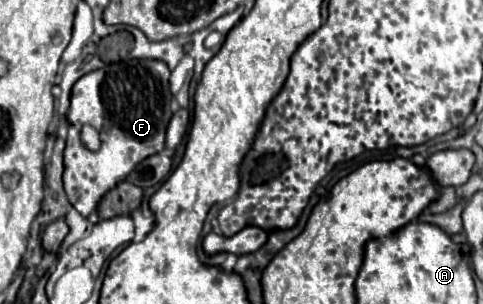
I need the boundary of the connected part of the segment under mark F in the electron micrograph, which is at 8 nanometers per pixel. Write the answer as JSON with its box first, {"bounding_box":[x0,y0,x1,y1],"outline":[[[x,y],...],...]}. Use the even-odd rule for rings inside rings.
{"bounding_box":[64,60,170,216],"outline":[[[128,60],[106,64],[78,78],[72,86],[68,120],[68,138],[64,148],[64,190],[70,204],[90,216],[98,206],[98,196],[124,180],[146,156],[164,150],[166,124],[170,122],[170,68],[162,60]],[[90,124],[100,134],[100,150],[92,152],[80,146],[80,126]]]}

